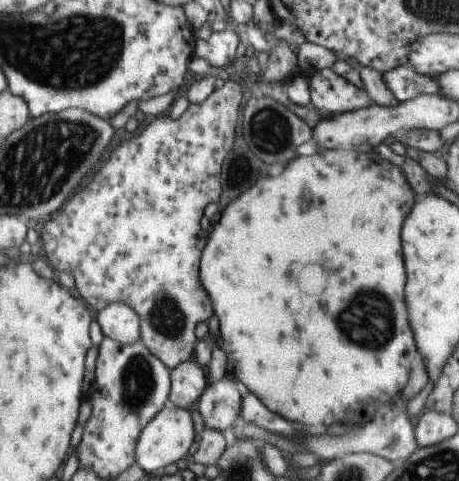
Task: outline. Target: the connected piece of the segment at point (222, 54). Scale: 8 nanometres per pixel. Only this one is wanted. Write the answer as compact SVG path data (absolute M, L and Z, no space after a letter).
M233 26L223 31L212 32L210 38L197 38L194 46L194 56L202 58L210 66L218 68L226 67L236 56L238 48L241 47L242 40L234 32Z

